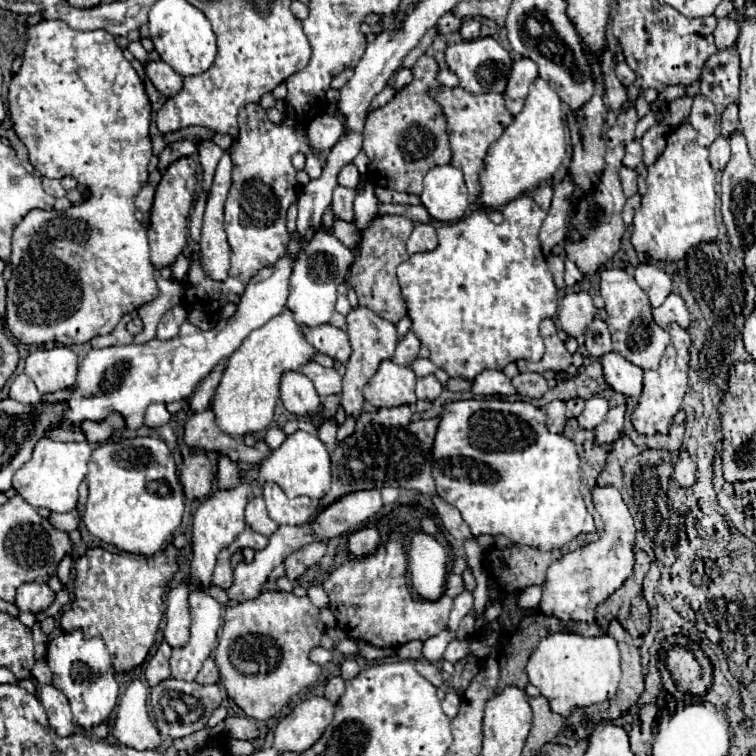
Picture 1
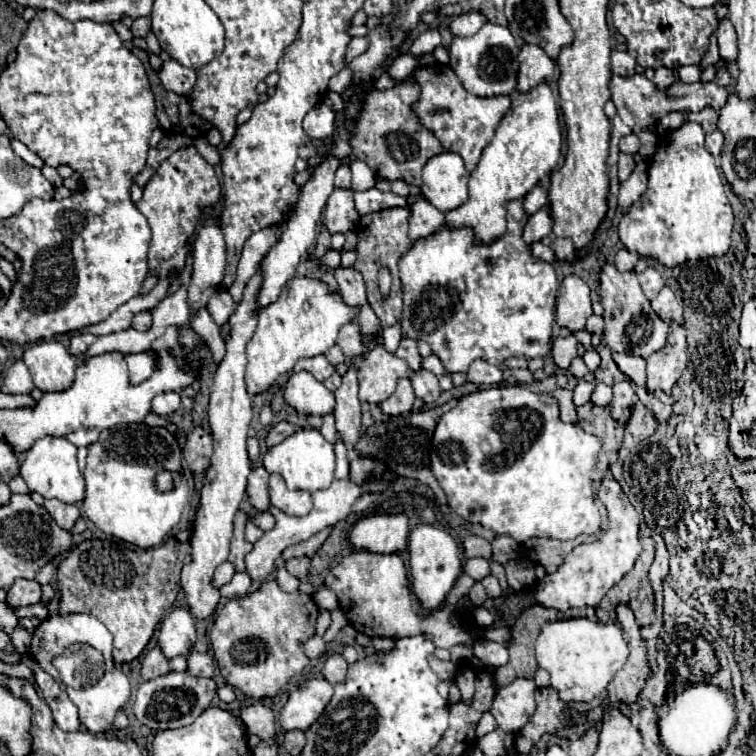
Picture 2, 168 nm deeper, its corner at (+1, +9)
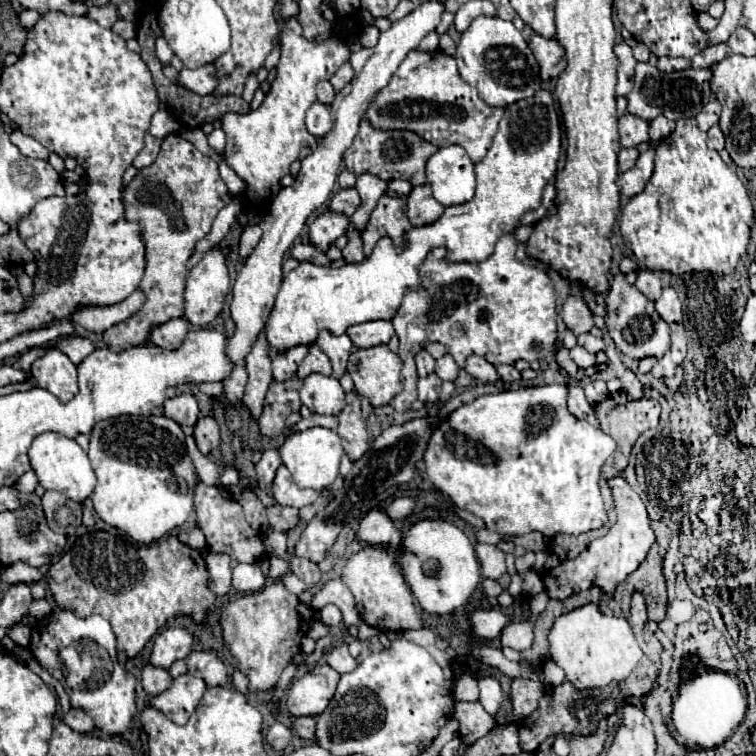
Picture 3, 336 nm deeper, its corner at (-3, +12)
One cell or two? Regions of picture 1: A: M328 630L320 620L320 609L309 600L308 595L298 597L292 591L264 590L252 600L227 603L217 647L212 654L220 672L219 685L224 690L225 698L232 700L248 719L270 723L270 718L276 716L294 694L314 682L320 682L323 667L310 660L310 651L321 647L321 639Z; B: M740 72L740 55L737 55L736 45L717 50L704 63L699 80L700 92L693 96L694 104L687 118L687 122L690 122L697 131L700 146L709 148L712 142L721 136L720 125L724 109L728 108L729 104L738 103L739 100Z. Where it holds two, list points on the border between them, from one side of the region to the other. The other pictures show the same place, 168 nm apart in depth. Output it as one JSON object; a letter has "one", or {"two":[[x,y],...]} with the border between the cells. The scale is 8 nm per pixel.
{"A":"one","B":"one"}

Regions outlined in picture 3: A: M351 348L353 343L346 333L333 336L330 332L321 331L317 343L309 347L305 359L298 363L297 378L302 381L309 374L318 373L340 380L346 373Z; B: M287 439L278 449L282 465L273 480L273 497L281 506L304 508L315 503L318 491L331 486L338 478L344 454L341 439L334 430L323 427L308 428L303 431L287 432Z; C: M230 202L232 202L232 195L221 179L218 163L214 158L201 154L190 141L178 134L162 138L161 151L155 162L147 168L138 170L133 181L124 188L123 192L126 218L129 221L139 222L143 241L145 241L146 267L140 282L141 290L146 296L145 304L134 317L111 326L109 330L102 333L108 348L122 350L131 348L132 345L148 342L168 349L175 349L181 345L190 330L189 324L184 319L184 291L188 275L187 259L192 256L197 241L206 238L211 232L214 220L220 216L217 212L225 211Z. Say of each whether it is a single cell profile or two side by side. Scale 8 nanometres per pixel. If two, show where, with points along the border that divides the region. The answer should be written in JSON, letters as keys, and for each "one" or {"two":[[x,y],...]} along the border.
{"A":{"two":[[317,343],[330,359],[332,375]]},"B":{"two":[[282,465],[300,487],[308,487],[317,491]]},"C":{"two":[[183,317],[172,317],[163,323],[156,324],[149,331],[147,339],[149,341]]}}

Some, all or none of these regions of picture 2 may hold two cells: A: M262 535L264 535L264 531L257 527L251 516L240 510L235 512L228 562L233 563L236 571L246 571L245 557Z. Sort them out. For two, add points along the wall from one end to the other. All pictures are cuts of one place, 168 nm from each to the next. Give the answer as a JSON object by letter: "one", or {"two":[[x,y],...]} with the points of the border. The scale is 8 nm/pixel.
{"A":{"two":[[248,516],[244,536],[253,544]]}}

